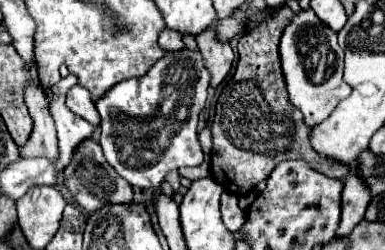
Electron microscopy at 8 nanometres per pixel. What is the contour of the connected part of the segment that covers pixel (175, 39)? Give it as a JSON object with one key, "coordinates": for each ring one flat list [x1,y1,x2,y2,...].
{"coordinates":[[164,29,162,35,160,35,160,47,164,53,174,53,174,51,180,51,184,49,184,43,182,43,182,35,172,31,172,29]]}

